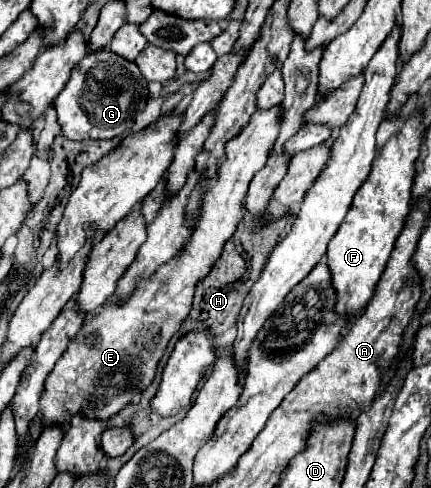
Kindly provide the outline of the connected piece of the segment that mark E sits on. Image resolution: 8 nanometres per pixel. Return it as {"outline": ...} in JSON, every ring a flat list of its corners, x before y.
{"outline":[[281,105,257,109,251,121,231,141,227,141,225,161,219,165,217,181,211,185,211,193,207,193,207,201,201,211,201,221,183,253,173,257,167,265,161,265,149,281,139,281,139,289,123,303,123,307,103,305,93,313,91,321,87,317,83,329,77,333,75,341,45,381,45,393,39,401,43,425,67,425,71,415,77,411,107,421,129,405,137,393,143,393,151,385,169,339,179,331,179,325,191,309,195,281,211,269,211,261,219,257,225,241,243,219,243,197,249,183,255,173,263,169,281,131,279,109]]}

